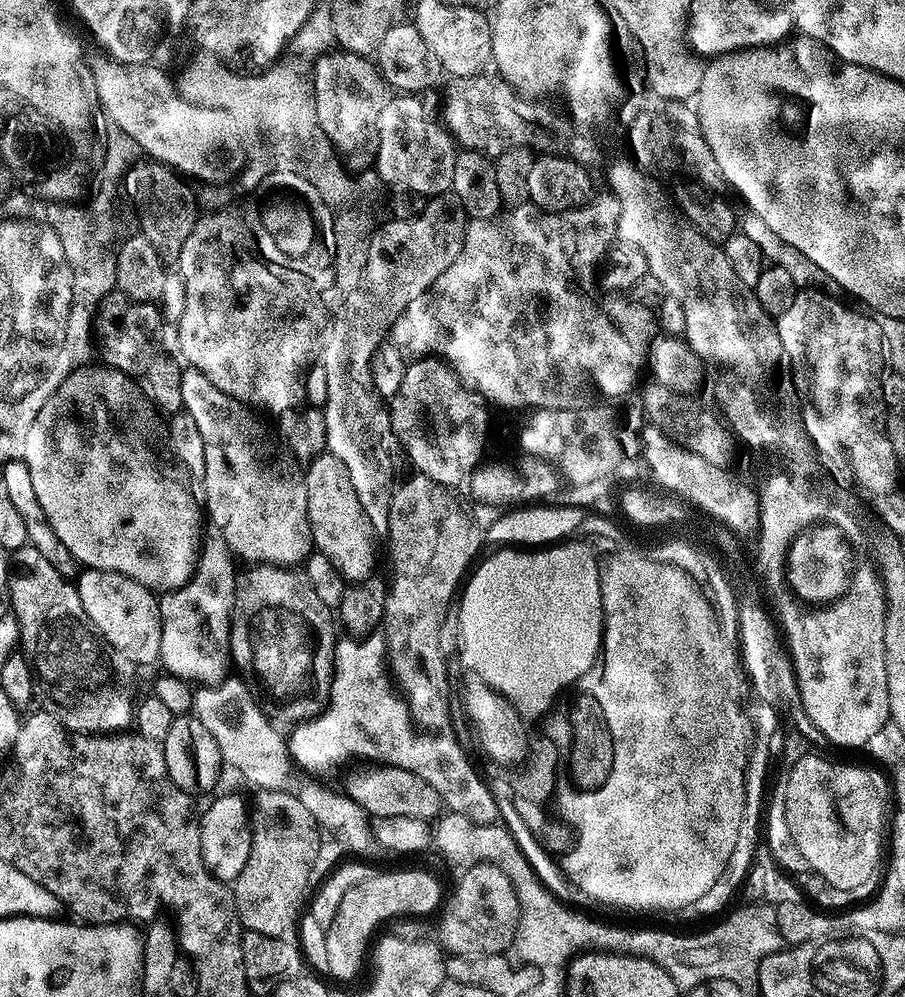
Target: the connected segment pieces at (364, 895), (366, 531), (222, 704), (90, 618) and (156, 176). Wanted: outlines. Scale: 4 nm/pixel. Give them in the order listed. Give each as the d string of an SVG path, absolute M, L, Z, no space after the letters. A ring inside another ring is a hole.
M408 868L405 872L377 871L374 878L347 890L338 905L334 920L326 925L325 940L329 963L327 975L336 980L354 979L364 964L364 951L367 948L369 951L370 941L373 939L372 931L379 924L384 924L395 916L424 916L432 911L435 913L441 904L440 884L430 873L419 872L416 868Z
M329 451L318 458L307 461L304 473L306 482L306 506L308 521L312 531L312 542L315 551L326 554L330 562L348 582L364 582L372 572L376 562L377 537L372 535L370 518L366 518L366 510L362 510L362 502L358 502L358 493L350 483L350 474L339 458Z
M225 678L218 684L197 687L192 694L191 715L195 716L198 722L202 722L202 726L206 726L210 738L218 746L221 761L227 767L229 764L242 779L249 780L254 786L253 789L266 792L285 791L284 775L288 772L288 764L290 765L285 737L283 735L280 737L275 728L277 725L269 717L265 716L263 708L257 704L255 696L248 689L243 679L235 679Z
M84 568L75 581L87 623L98 633L101 641L126 654L137 666L156 664L162 646L162 618L157 593L117 572Z
M137 158L133 161L123 182L127 193L132 194L132 200L136 203L135 219L139 231L154 242L161 254L179 254L198 219L196 196L188 185L191 183L169 164L151 158Z

